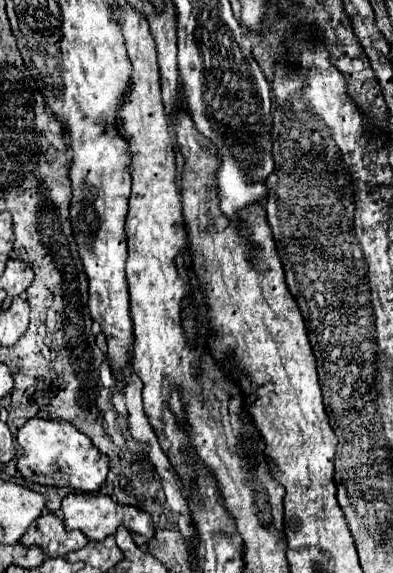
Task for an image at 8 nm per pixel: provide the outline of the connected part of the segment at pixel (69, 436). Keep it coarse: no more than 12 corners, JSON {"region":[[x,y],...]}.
{"region":[[29,418],[17,470],[97,492],[109,458],[65,420]]}

